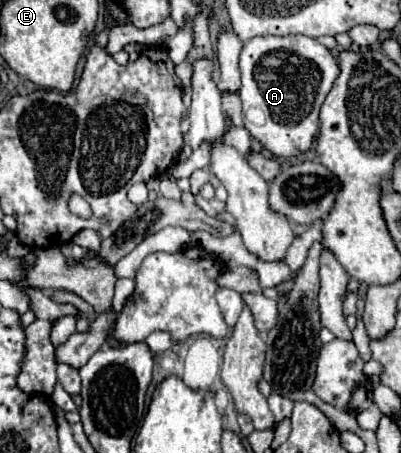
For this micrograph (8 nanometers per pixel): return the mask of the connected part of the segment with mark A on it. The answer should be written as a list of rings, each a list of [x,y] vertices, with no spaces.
[[[255,36],[243,46],[241,60],[241,102],[245,128],[273,156],[299,156],[309,150],[319,130],[319,110],[335,78],[339,76],[337,58],[315,38]]]

